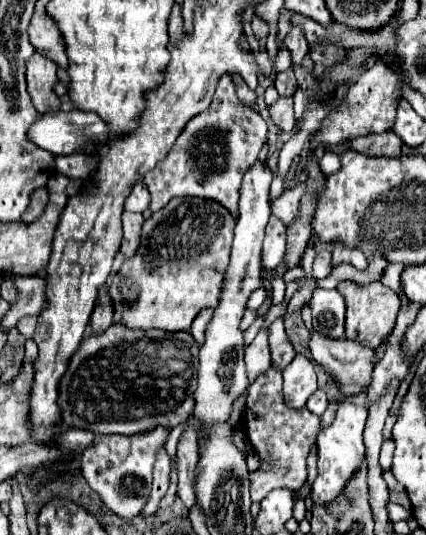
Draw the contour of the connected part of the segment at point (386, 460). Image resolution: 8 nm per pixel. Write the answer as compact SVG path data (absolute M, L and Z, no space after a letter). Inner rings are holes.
M389 439L389 441L385 441L383 445L381 445L381 467L383 467L383 471L387 471L387 469L391 469L391 459L393 459L393 441Z

